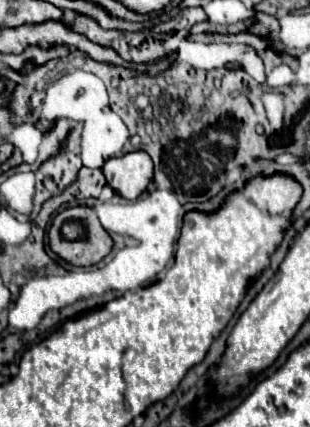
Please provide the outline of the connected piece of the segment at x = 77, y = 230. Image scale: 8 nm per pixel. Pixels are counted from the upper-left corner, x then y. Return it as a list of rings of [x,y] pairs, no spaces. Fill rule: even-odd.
[[[73,218],[73,220],[67,220],[61,228],[61,234],[65,240],[69,242],[75,242],[75,240],[85,240],[87,238],[87,226],[83,224],[83,220],[79,218]]]

